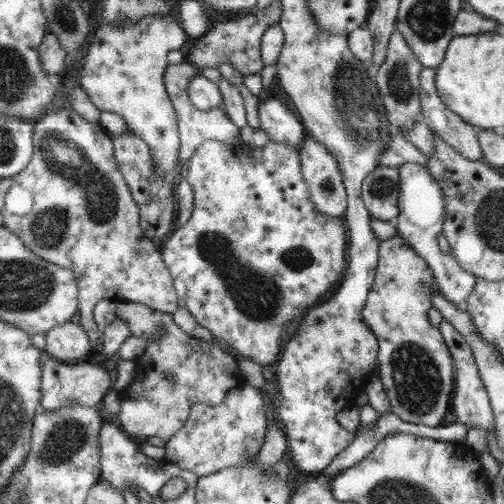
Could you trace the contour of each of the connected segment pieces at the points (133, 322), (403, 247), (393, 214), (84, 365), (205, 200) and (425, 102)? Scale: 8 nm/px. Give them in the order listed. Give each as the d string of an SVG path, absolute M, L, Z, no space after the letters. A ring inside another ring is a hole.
M120 301L116 305L115 316L126 322L132 336L147 341L144 353L134 360L134 381L119 392L121 409L118 425L139 444L146 443L150 436L158 436L168 442L187 422L192 404L200 402L216 406L229 390L247 383L235 357L214 343L182 331L176 325L173 313L158 311L142 303ZM160 327L164 333L160 339L153 340L152 334Z
M397 234L396 236L390 237L390 239L381 240L379 247L378 266L376 266L377 270L374 285L373 288L370 288L366 304L364 305L364 308L362 308L362 321L370 325L370 329L374 331L376 339L378 339L377 366L375 372L383 384L383 389L387 394L388 401L390 401L390 410L395 416L398 416L401 420L412 424L437 427L442 424L443 418L446 412L448 412L450 393L455 388L455 374L453 358L444 342L444 338L442 338L442 333L439 331L439 328L434 327L432 323L430 323L430 318L428 317L428 310L433 307L432 294L436 291L436 288L434 287L434 274L429 268L428 263L426 263L426 261L416 253L416 251L414 251L414 248L412 248L410 244L406 243L406 239L404 239L402 235Z
M379 166L363 181L361 198L368 213L374 219L394 222L399 216L397 206L401 192L399 183L399 170L386 166Z
M46 354L42 356L41 409L54 410L70 403L80 403L90 407L102 405L103 396L112 389L116 371L109 371L103 365L92 362L65 362Z
M206 140L204 144L202 144L195 152L194 155L188 159L186 162L181 163L180 167L177 169L177 172L180 172L181 176L192 186L194 189L194 209L191 215L191 218L186 222L186 224L182 225L180 228L174 230L171 235L165 240L162 244L161 253L164 264L167 266L170 275L172 276L173 288L177 292L177 298L181 298L184 300L184 304L186 304L186 310L194 316L196 322L201 324L204 328L208 328L210 332L213 334L215 338L224 340L227 342L236 352L240 355L244 355L245 358L249 358L250 360L256 362L259 365L269 365L274 366L278 359L281 356L281 351L284 348L284 342L287 338L287 330L292 321L297 320L302 314L305 314L309 308L312 306L318 305L322 302L328 295L330 295L334 288L340 283L343 275L345 274L346 268L346 247L347 244L347 231L342 221L336 221L326 217L325 215L319 214L312 205L312 202L309 200L310 194L308 194L308 186L304 183L301 174L301 163L299 158L299 150L296 147L290 147L281 143L277 143L274 141L268 142L263 148L255 148L252 149L248 145L238 145L234 148L232 145L225 144L225 142L220 142L218 140Z
M422 68L419 79L421 113L426 117L428 128L432 132L436 131L464 158L485 163L482 148L477 140L478 128L450 111L440 99L436 89L436 69Z

